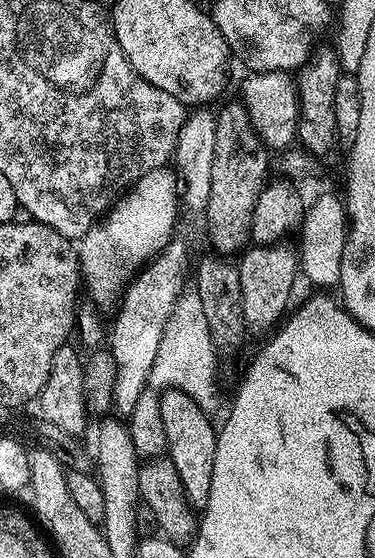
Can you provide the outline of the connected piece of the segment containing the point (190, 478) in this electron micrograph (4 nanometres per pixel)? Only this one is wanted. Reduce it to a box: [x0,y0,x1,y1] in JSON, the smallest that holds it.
[161,390,217,510]

